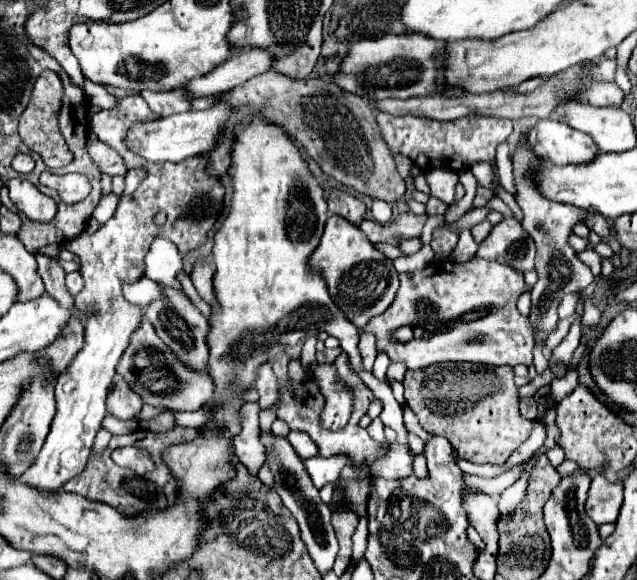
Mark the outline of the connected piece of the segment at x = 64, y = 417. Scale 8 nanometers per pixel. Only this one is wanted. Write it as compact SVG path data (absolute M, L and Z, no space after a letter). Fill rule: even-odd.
M137 93L123 97L119 105L121 107L117 111L101 111L93 115L89 119L89 127L103 143L121 153L127 169L145 167L149 175L135 193L121 197L115 215L95 235L81 233L75 241L65 243L69 251L81 257L81 277L85 279L85 287L79 295L75 295L77 305L93 307L95 315L85 323L85 347L77 353L69 369L57 379L57 411L45 445L35 463L17 479L17 483L29 485L43 495L61 491L69 479L85 469L93 439L101 429L103 417L107 415L105 399L115 367L125 353L125 347L129 347L127 343L133 337L133 331L137 331L145 319L145 309L123 297L123 285L137 283L145 275L143 259L157 235L171 239L179 247L181 257L187 257L191 251L205 245L209 231L223 213L225 187L221 179L209 173L207 157L199 155L181 163L149 163L147 159L133 155L133 151L125 147L125 131L133 123L159 119L161 115L153 113L145 99ZM159 211L167 213L163 227L155 225L155 215Z

